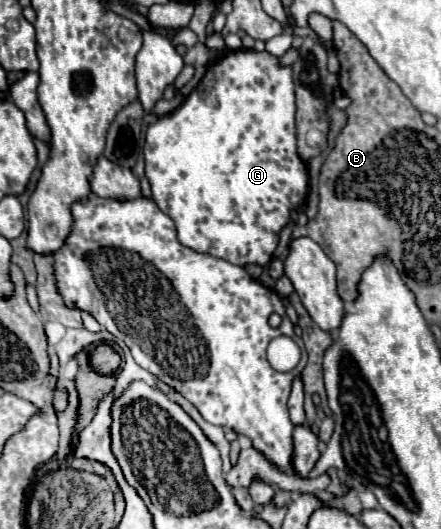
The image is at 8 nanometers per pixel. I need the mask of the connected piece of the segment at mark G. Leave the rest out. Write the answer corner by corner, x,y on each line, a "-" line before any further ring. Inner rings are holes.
237,50
223,56
219,62
211,64
207,68
207,74
199,82
199,86
185,98
185,102
171,114
161,116
155,124
149,126
145,136
145,176
151,182
151,190
155,188
155,202
165,212
177,228
179,242
183,246
189,246
197,252
211,254
215,258
227,260
237,266
245,264
259,264
265,266
271,262
271,256
279,242
281,228
289,222
291,208
299,208
307,196
307,166
297,154
295,148
295,94
293,94
293,80
291,80
291,68
279,66
277,58
269,52
253,52
253,50

